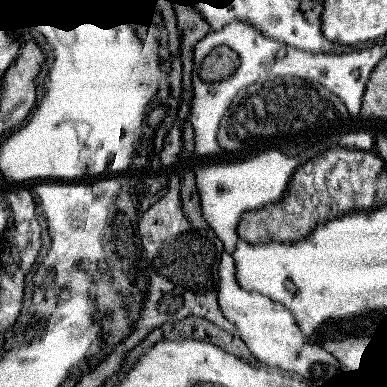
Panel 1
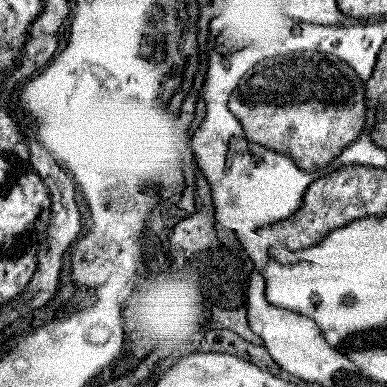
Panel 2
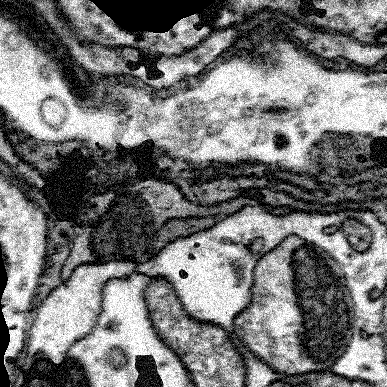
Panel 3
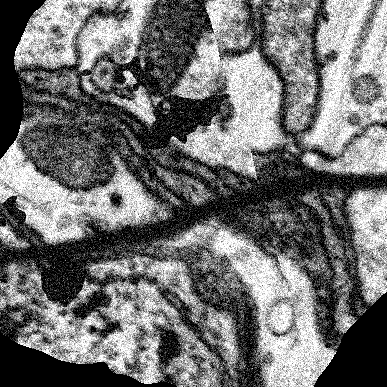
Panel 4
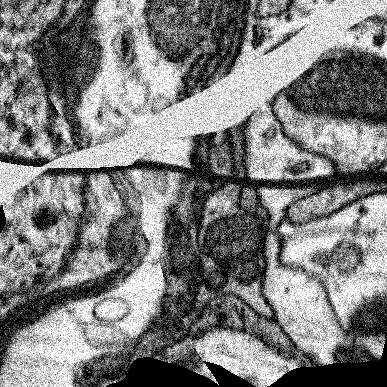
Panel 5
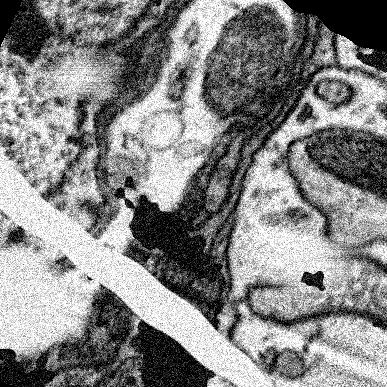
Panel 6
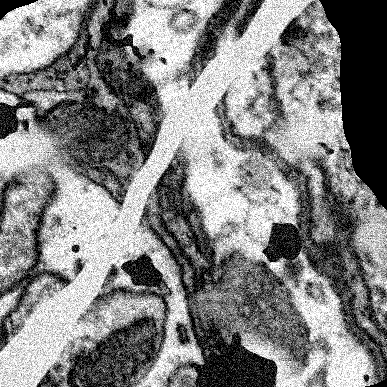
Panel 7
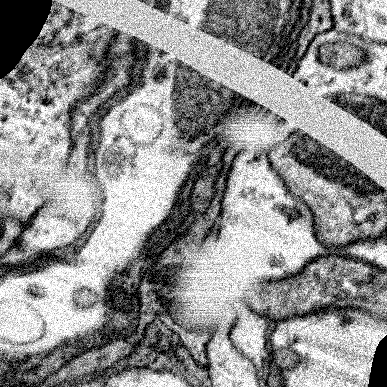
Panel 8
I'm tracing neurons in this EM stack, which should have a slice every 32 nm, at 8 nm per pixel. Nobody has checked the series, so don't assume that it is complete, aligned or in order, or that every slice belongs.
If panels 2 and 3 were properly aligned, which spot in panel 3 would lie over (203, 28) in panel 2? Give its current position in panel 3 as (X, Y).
(362, 200)

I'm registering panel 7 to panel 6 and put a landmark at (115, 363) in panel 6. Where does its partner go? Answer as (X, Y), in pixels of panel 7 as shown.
(95, 62)

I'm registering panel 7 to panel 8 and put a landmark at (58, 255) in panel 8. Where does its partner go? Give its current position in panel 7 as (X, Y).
(198, 64)

